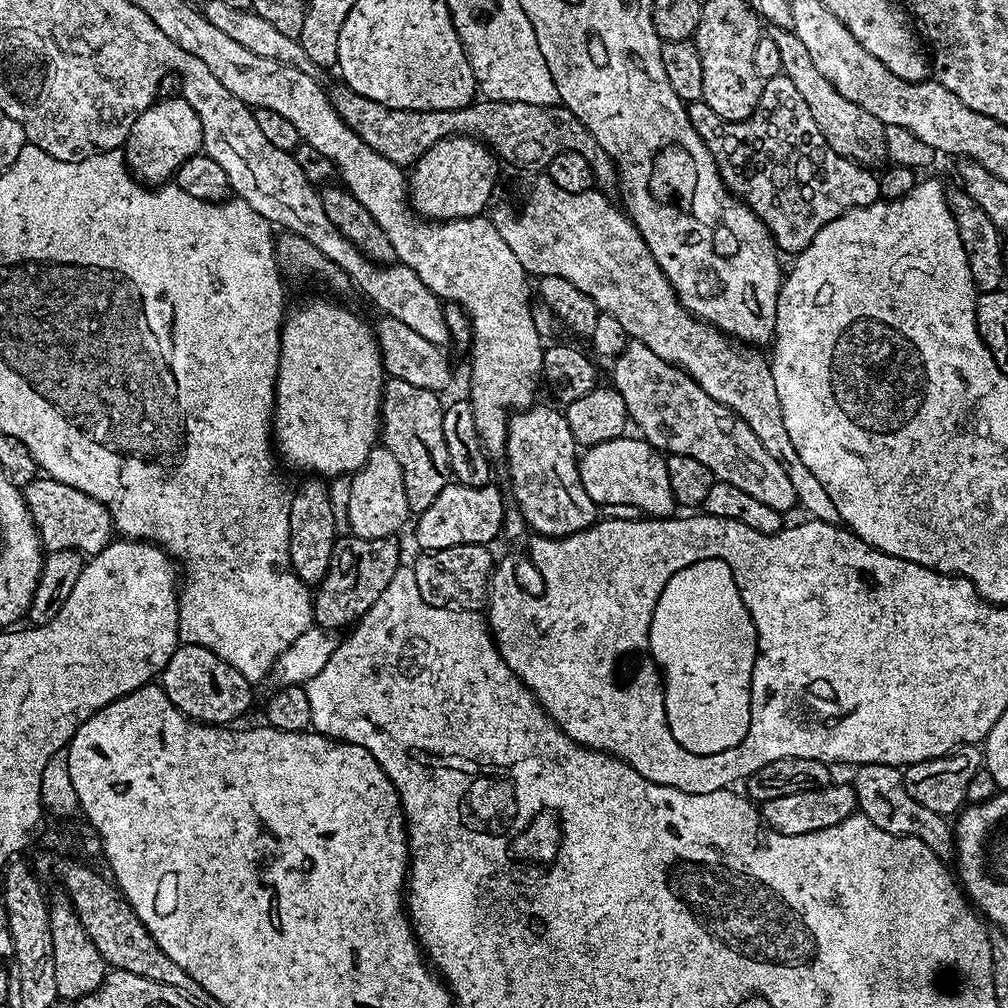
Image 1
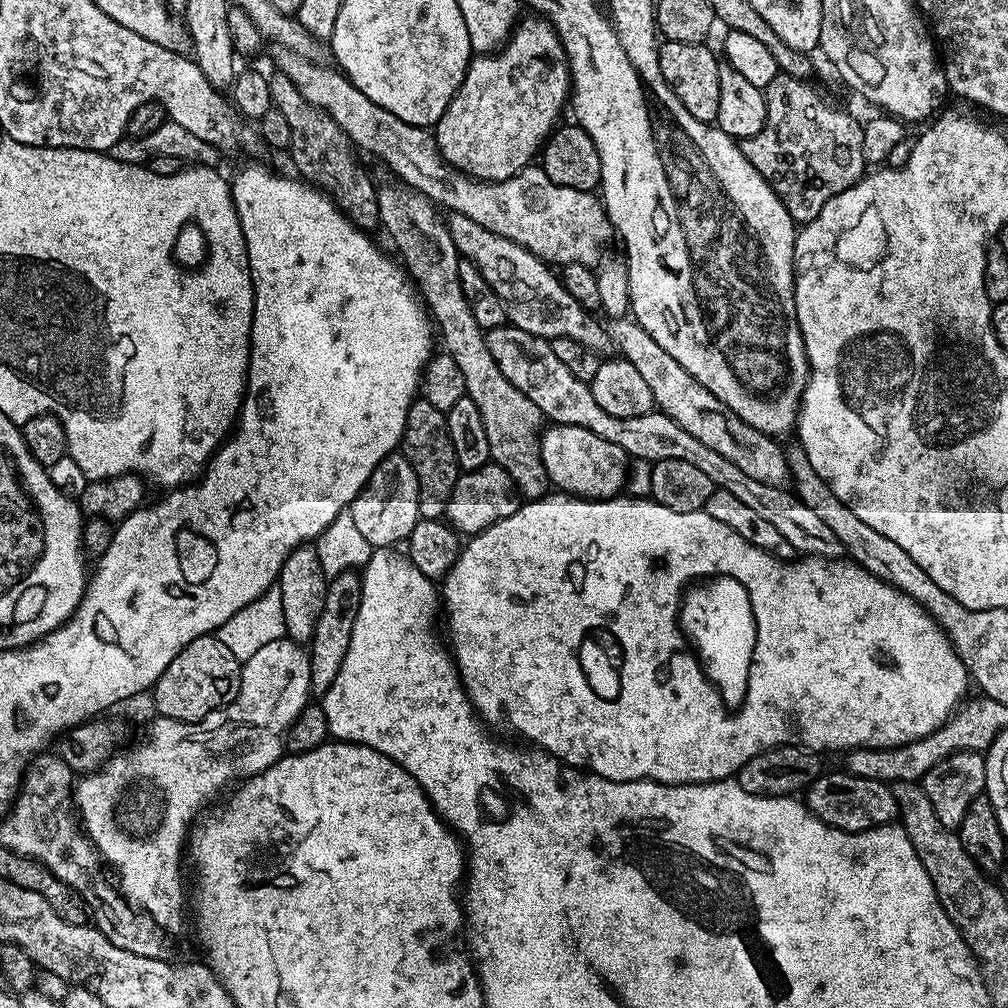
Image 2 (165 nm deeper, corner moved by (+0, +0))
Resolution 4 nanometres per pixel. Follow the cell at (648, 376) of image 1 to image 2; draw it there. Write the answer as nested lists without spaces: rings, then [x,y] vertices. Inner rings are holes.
[[[448,212],[446,223],[450,238],[454,238],[454,246],[461,257],[467,263],[478,266],[482,278],[490,282],[490,290],[498,294],[511,327],[526,330],[526,334],[540,336],[549,342],[558,338],[574,338],[574,342],[582,342],[586,350],[597,354],[613,351],[612,339],[608,337],[605,325],[594,320],[593,313],[565,290],[563,280],[539,256],[518,242],[510,242],[510,238],[502,238],[502,234],[494,234],[478,226],[478,222],[466,218],[466,214]]]

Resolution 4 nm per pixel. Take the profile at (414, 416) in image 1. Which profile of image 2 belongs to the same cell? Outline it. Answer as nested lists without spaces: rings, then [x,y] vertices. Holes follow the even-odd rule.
[[[424,398],[413,400],[410,410],[406,414],[402,455],[410,462],[414,474],[418,478],[421,520],[441,519],[448,505],[450,494],[456,485],[458,469],[448,429],[447,415]]]

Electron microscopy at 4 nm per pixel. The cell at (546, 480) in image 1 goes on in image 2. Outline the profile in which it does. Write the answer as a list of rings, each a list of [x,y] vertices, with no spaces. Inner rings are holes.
[[[381,183],[376,190],[380,228],[388,231],[393,246],[400,251],[399,259],[414,281],[418,295],[438,329],[439,339],[440,336],[444,339],[443,351],[465,375],[466,394],[474,406],[478,406],[482,426],[486,426],[491,463],[506,470],[513,489],[521,497],[524,495],[525,501],[540,500],[550,492],[550,481],[540,457],[540,437],[546,417],[526,394],[522,394],[522,390],[509,382],[502,370],[498,370],[498,362],[494,362],[488,349],[485,329],[478,326],[472,303],[466,294],[462,294],[458,274],[462,257],[454,246],[454,238],[450,238],[447,223],[439,216],[437,205],[407,184],[391,183]]]

